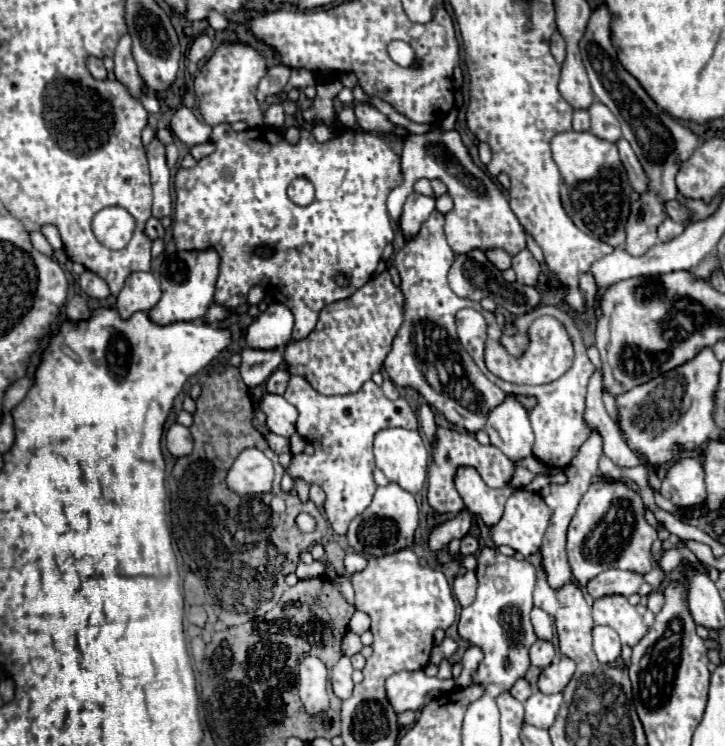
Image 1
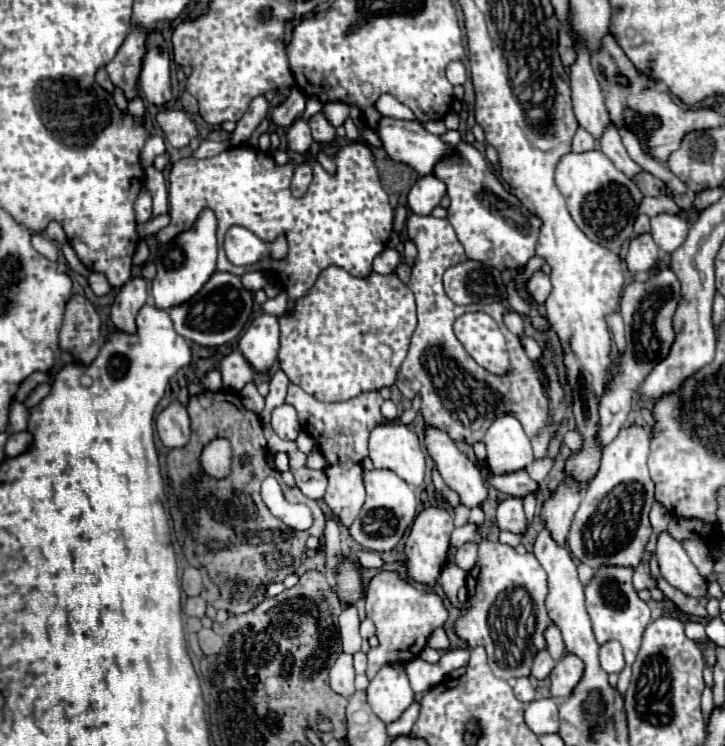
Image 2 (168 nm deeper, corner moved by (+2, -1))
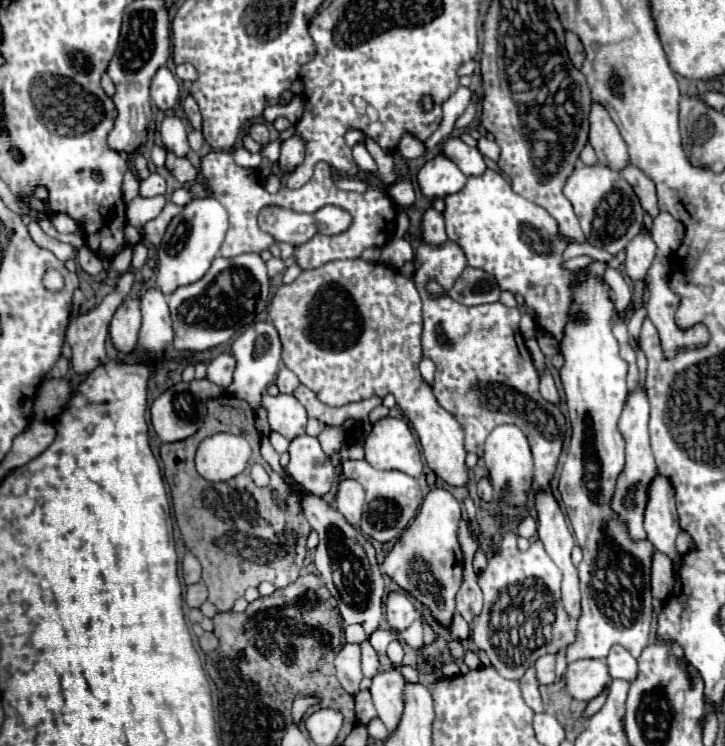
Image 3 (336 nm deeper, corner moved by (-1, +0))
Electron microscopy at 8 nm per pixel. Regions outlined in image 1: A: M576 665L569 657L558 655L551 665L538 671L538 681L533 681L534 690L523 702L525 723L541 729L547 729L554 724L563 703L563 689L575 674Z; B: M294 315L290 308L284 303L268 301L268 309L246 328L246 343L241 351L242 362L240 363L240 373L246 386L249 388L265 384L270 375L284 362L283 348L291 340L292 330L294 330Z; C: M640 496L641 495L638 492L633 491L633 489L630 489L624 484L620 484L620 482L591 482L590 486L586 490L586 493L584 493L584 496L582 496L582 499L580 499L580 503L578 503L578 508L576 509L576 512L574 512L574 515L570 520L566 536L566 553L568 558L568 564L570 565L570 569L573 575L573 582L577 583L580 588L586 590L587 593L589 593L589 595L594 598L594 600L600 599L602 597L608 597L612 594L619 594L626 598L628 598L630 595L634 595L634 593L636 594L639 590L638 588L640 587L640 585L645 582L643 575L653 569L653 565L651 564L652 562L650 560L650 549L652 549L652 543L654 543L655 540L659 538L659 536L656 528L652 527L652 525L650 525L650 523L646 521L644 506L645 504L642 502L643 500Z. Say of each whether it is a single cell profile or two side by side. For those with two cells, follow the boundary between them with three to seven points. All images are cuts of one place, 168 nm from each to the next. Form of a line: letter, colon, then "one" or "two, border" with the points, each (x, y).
A: two, border (534, 688), (545, 694), (562, 692)
B: two, border (246, 348), (264, 349), (281, 349)
C: two, border (642, 575), (631, 570), (607, 568), (598, 573), (584, 589)

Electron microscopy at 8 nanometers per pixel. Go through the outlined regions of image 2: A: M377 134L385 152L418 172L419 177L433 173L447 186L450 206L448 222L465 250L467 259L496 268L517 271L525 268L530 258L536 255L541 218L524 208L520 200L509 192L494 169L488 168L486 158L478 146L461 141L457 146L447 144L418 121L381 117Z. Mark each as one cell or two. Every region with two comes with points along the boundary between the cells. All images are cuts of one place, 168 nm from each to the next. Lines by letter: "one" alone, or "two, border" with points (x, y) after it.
A: two, border (455, 146), (458, 152), (455, 155), (444, 157), (433, 168), (433, 172)

